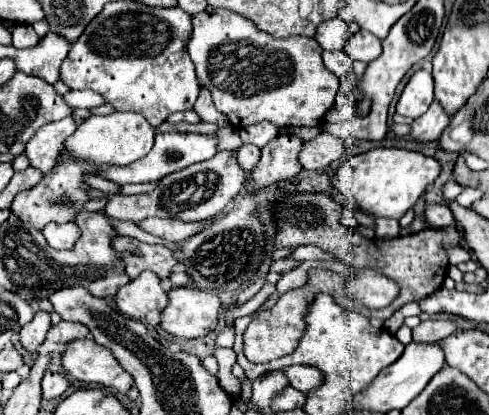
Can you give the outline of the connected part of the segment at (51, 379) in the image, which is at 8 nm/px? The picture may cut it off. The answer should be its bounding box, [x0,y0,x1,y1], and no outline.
[43,372,69,398]

